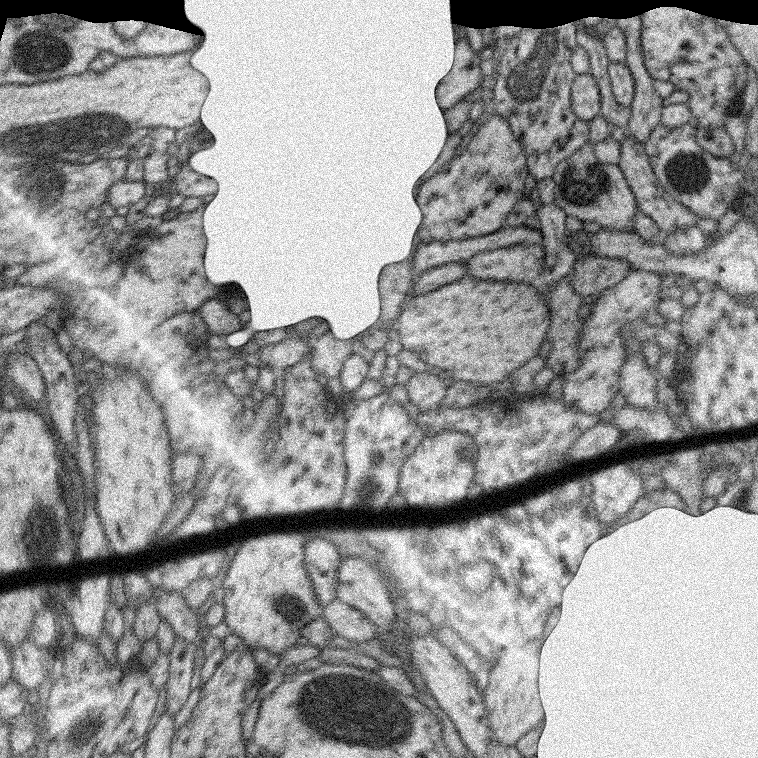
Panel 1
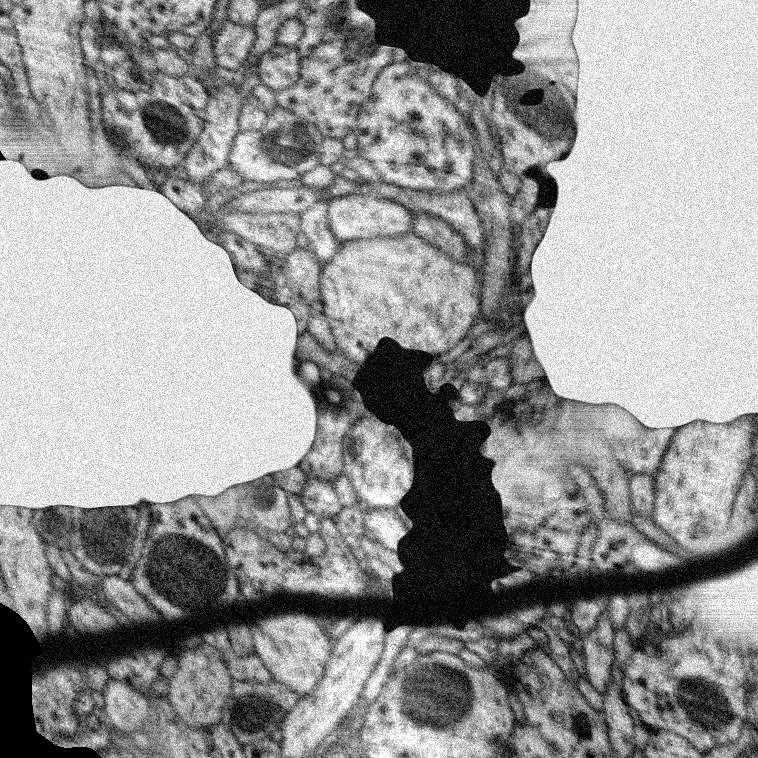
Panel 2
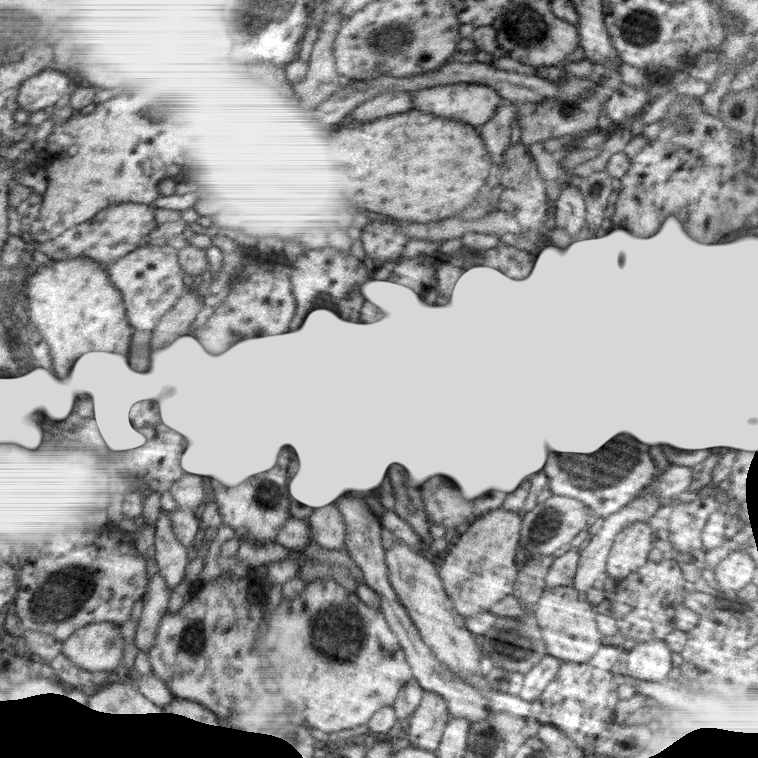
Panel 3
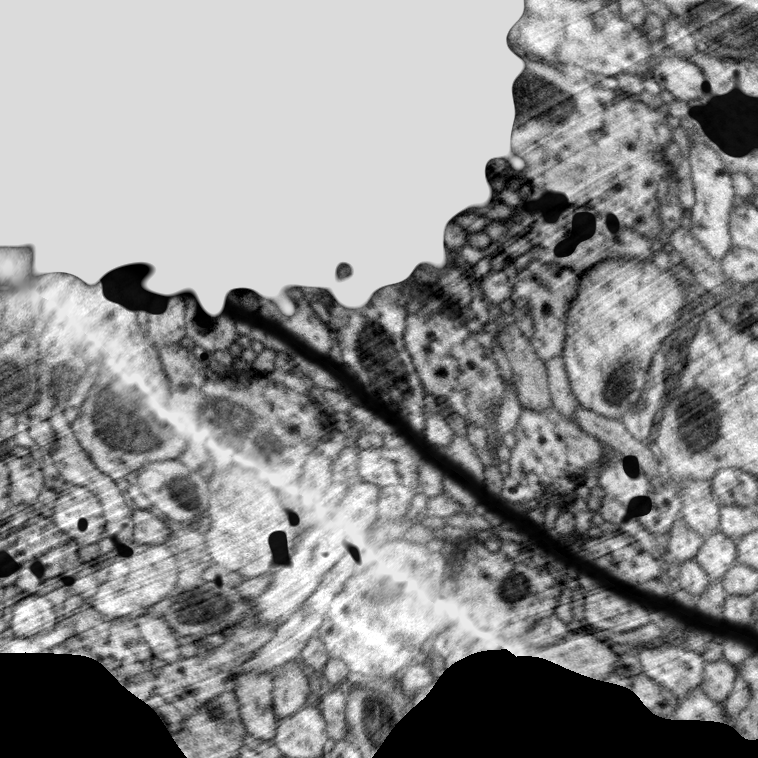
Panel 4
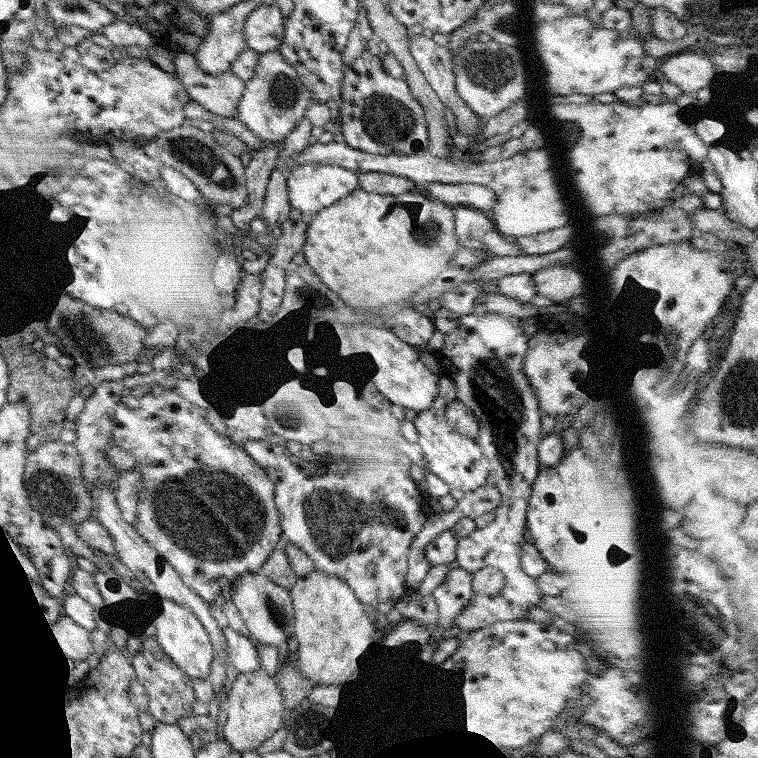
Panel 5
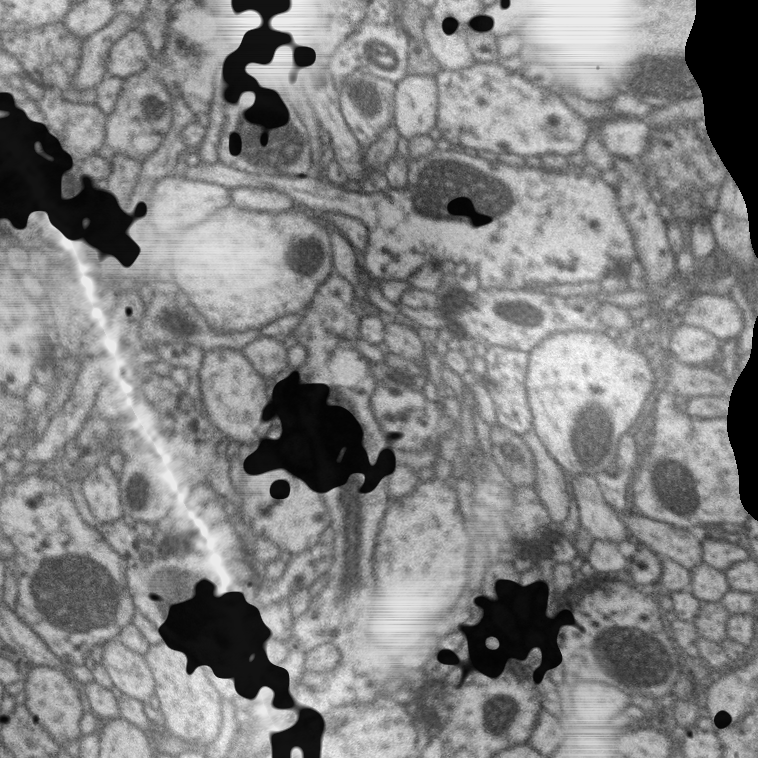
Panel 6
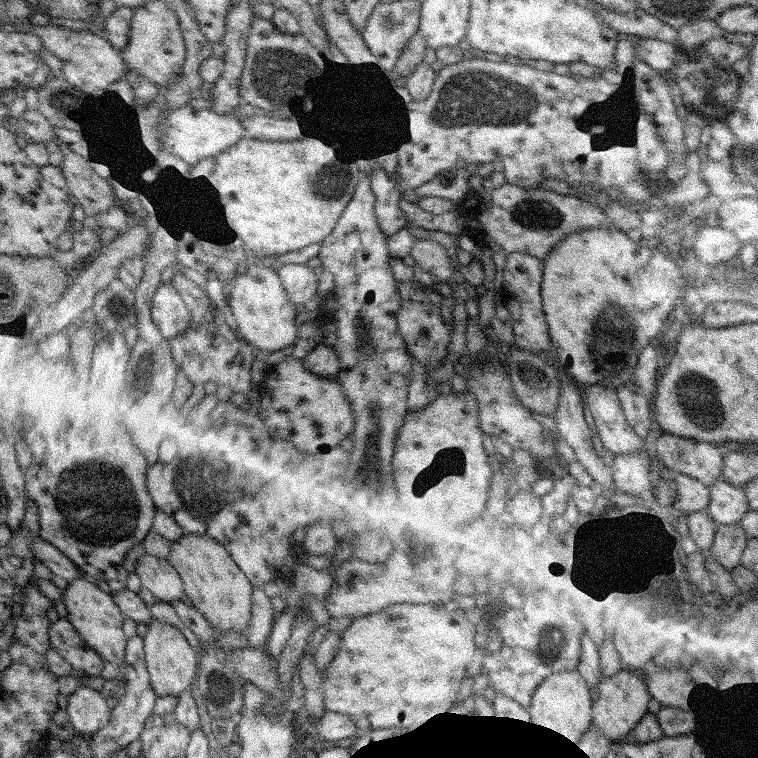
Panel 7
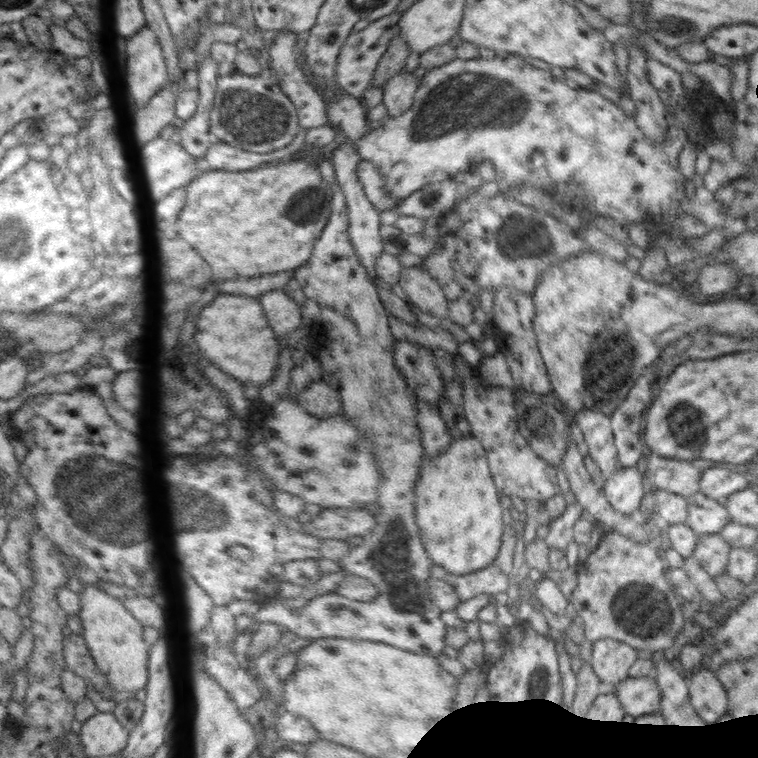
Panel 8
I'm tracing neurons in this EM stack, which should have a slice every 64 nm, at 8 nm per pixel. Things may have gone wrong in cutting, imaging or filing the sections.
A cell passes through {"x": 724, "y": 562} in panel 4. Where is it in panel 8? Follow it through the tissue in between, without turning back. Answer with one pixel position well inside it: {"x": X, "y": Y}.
{"x": 706, "y": 516}

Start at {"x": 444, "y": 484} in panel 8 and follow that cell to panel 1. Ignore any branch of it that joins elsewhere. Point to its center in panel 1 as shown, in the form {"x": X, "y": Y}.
{"x": 266, "y": 596}

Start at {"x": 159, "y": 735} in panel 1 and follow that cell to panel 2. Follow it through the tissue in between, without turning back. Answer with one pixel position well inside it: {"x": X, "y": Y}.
{"x": 621, "y": 726}

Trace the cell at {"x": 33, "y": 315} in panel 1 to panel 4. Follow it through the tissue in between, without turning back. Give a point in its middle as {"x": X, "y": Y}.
{"x": 752, "y": 228}

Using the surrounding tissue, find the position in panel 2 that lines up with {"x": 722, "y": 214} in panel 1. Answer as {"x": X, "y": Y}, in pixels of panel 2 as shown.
{"x": 136, "y": 159}

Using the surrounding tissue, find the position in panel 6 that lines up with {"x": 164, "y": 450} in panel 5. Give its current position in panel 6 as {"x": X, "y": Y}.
{"x": 40, "y": 537}

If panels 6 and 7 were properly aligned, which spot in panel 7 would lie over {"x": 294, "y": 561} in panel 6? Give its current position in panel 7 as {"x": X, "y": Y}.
{"x": 308, "y": 458}

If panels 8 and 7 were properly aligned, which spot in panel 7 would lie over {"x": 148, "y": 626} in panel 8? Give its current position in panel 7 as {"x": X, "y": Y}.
{"x": 127, "y": 615}

